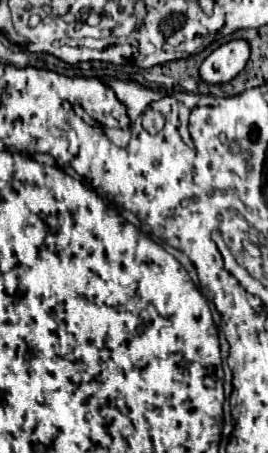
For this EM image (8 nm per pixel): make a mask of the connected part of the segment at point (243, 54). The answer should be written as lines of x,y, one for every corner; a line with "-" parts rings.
232,39
224,45
220,45
216,51
212,51
202,67
200,77
204,83
228,83
232,81
248,63
250,47
244,39

